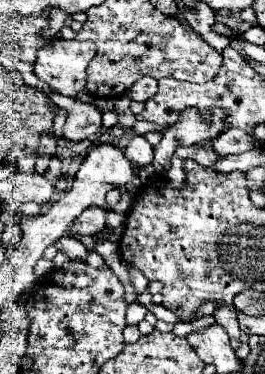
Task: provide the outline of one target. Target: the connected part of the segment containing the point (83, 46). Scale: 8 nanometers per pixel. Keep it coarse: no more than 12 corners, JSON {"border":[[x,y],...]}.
{"border":[[59,38],[33,72],[63,96],[85,90],[93,42]]}

